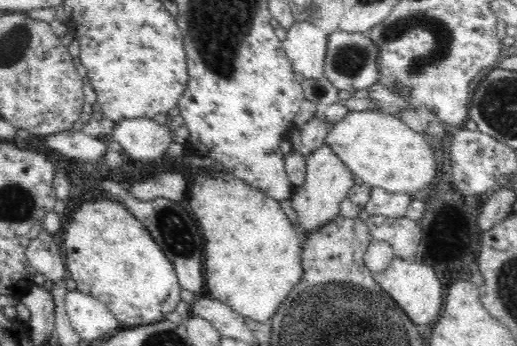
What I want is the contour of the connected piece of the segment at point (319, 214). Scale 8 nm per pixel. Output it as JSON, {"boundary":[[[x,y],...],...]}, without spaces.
{"boundary":[[[329,146],[318,148],[310,157],[306,157],[306,182],[298,188],[293,186],[290,202],[298,216],[294,226],[304,229],[307,235],[335,220],[340,214],[340,203],[355,185],[354,175],[346,168],[346,163],[338,159]]]}

